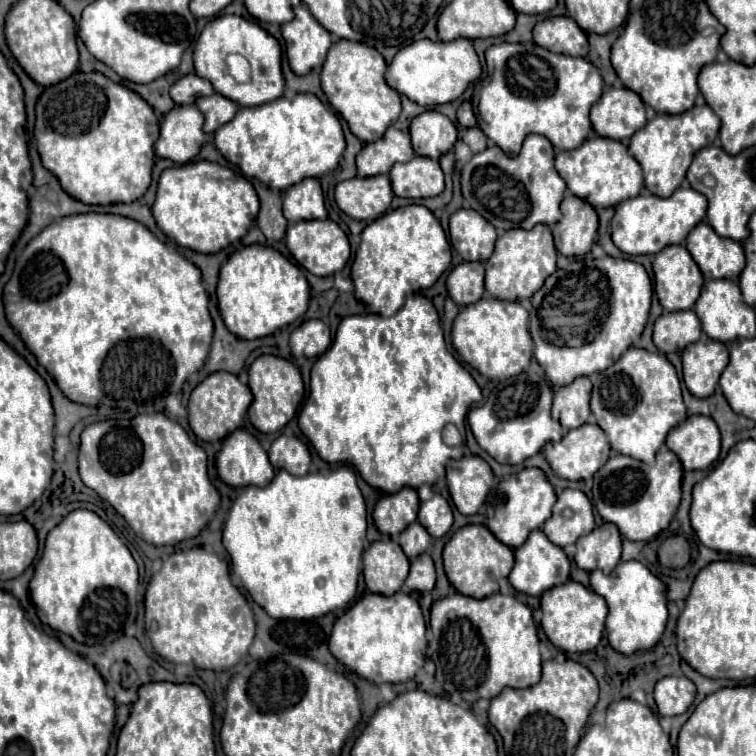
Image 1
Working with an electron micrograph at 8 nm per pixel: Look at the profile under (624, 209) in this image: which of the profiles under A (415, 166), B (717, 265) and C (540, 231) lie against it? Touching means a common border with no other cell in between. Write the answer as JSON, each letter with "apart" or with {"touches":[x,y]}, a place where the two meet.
{"A":"apart","B":{"touches":[692,229]},"C":"apart"}

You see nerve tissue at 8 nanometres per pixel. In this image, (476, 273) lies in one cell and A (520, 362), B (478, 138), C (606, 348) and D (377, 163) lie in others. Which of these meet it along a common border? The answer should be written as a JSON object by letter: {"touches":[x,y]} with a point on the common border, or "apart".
{"A":{"touches":[474,301]},"B":"apart","C":"apart","D":"apart"}

